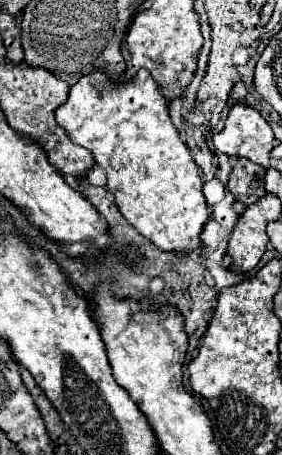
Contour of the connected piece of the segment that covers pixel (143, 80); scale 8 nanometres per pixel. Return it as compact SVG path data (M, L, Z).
M146 68L128 82L112 82L100 70L84 74L54 114L70 138L88 148L96 164L106 170L116 206L142 236L166 252L192 252L200 244L202 226L210 216L202 194L202 172L170 120L160 86Z

